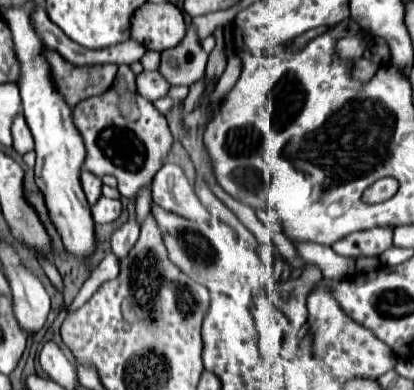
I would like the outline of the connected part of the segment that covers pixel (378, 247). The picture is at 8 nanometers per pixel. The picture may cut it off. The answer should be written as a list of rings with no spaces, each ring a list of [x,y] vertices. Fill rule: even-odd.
[[[373,228],[357,234],[349,234],[343,240],[335,242],[331,248],[343,256],[359,258],[359,256],[379,256],[387,248],[393,246],[393,230],[391,228]]]

